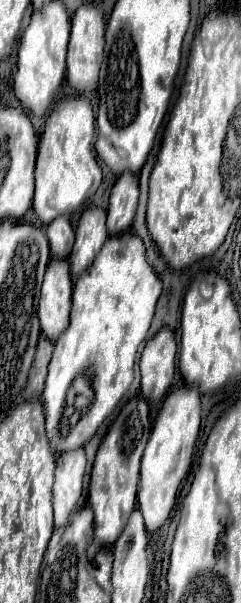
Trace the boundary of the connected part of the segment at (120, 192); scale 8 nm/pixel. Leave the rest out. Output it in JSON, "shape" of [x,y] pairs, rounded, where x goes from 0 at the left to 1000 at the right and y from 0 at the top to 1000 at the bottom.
{"shape":[[[515,285],[498,289],[498,295],[481,299],[456,318],[448,368],[440,368],[456,391],[506,388],[548,375],[564,338],[573,338],[573,292]]]}

